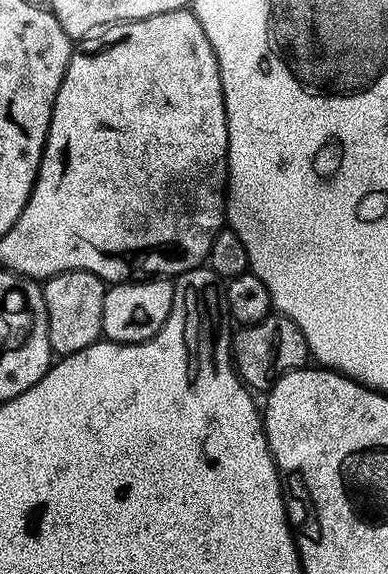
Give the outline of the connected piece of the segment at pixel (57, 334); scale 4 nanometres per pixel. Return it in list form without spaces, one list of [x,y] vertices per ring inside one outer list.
[[[67,270],[53,278],[43,279],[42,289],[48,313],[48,331],[53,355],[73,354],[101,341],[102,300],[106,284],[98,276],[85,270]]]

